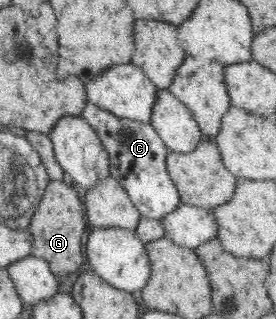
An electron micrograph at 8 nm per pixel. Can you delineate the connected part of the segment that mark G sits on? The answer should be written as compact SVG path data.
M50 180L28 229L33 236L31 255L43 258L56 276L75 273L85 261L85 253L81 249L83 235L87 233L84 211L79 192L69 180Z

